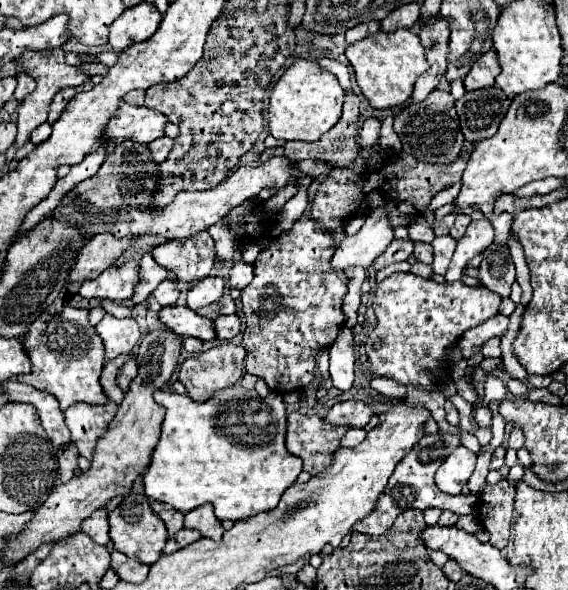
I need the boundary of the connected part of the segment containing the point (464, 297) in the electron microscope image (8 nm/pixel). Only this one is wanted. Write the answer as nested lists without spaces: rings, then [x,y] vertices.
[[[396,272],[390,274],[384,282],[378,284],[378,290],[374,294],[374,312],[378,318],[376,328],[366,338],[366,354],[370,360],[370,370],[378,376],[390,376],[400,384],[414,384],[414,386],[426,386],[432,388],[442,378],[446,378],[448,360],[446,360],[446,348],[454,346],[460,336],[490,316],[496,316],[500,312],[500,296],[496,292],[490,292],[488,288],[470,288],[462,280],[458,282],[434,282],[420,276],[414,276],[410,272]]]

